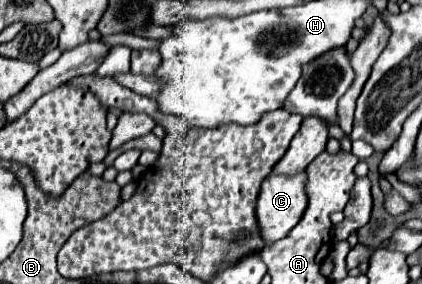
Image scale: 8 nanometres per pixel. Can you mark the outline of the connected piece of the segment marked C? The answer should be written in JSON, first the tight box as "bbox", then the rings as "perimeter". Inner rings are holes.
{"bbox":[257,171,307,243],"perimeter":[[[305,171],[293,177],[269,175],[267,181],[261,185],[261,193],[257,199],[257,223],[261,225],[261,235],[267,243],[283,239],[299,221],[301,213],[305,213],[307,193],[305,193]]]}

